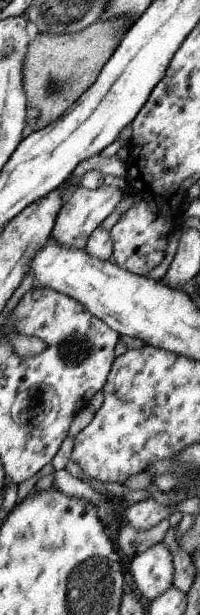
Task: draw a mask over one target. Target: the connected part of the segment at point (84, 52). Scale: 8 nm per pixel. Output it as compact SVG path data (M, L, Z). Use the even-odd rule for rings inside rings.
M103 17L79 33L38 33L34 40L30 40L22 67L27 98L26 124L36 131L60 118L94 84L128 28L129 21L125 17Z

